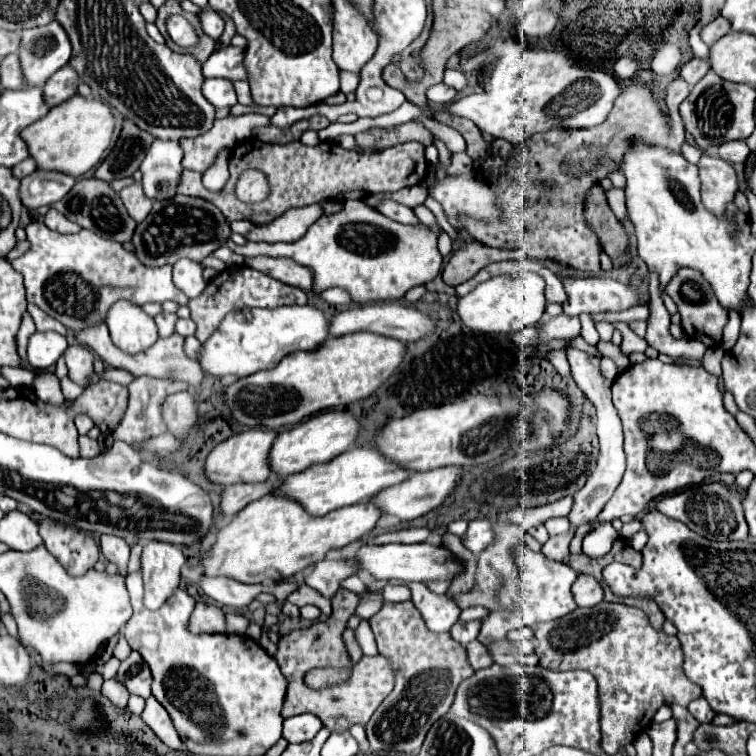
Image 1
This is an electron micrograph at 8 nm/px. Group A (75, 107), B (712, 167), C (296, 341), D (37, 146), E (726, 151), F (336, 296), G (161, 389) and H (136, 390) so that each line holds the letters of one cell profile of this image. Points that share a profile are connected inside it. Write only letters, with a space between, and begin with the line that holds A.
A D
B
C
E
F
G H

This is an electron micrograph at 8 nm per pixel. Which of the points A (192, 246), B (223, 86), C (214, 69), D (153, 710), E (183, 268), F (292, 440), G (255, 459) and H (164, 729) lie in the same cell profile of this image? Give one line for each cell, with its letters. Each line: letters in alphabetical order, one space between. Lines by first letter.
A
B
C
D H
E
F
G

